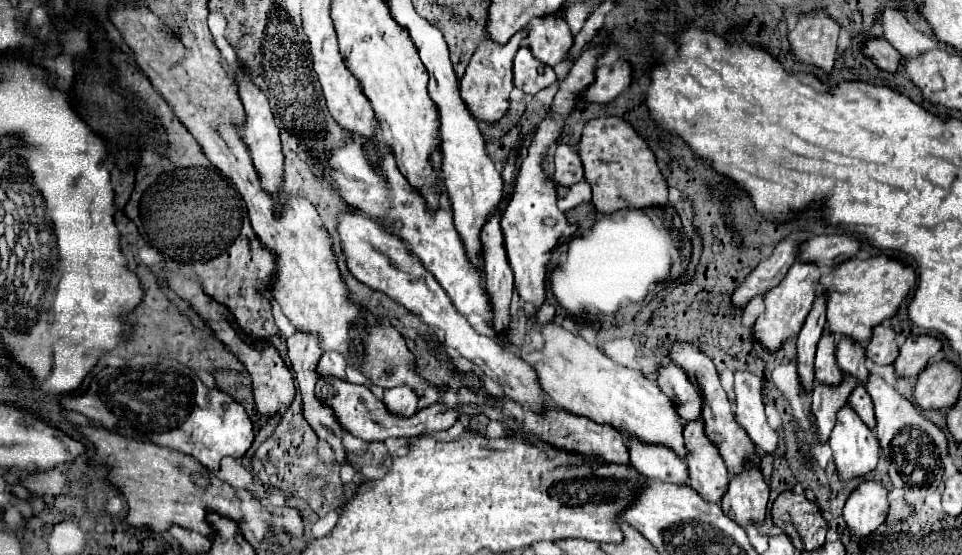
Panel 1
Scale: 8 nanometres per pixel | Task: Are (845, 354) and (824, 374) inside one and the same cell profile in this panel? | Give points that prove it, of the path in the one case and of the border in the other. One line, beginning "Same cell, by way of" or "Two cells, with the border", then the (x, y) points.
Two cells, with the border (837, 344), (835, 351), (836, 362), (838, 368), (843, 372), (844, 375)

